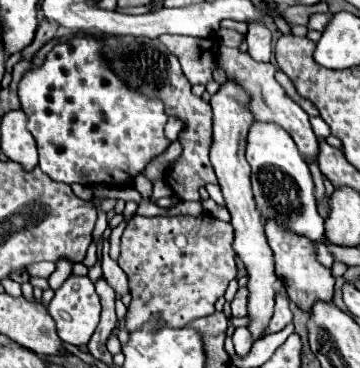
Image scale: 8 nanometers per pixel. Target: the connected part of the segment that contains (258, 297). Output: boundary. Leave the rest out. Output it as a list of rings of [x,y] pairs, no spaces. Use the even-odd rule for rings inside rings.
[[[227,80],[217,94],[211,96],[211,108],[213,108],[213,148],[211,148],[211,164],[215,168],[215,174],[219,178],[219,186],[225,198],[225,206],[231,214],[231,224],[235,230],[233,248],[239,260],[245,264],[247,270],[247,330],[251,332],[253,340],[259,340],[263,336],[263,328],[267,328],[267,320],[271,320],[273,312],[273,296],[275,296],[275,282],[279,280],[275,276],[275,264],[273,264],[273,252],[267,244],[261,214],[255,208],[255,200],[251,194],[251,168],[245,160],[245,140],[247,132],[253,124],[253,116],[249,112],[249,96],[243,92],[241,86]]]

